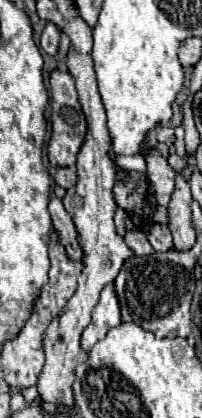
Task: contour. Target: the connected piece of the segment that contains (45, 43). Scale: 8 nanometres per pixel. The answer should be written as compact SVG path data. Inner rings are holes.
M49 22L49 24L45 26L43 34L41 34L41 48L43 48L47 54L57 56L57 50L59 50L59 38L61 38L61 34L59 34L57 26Z

